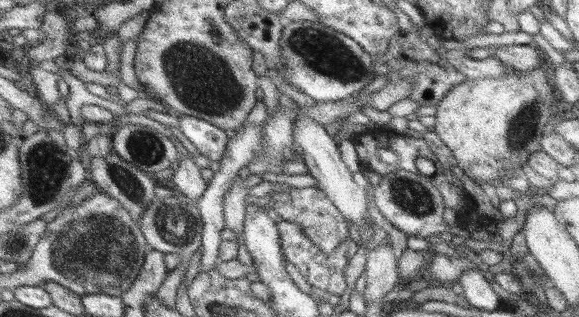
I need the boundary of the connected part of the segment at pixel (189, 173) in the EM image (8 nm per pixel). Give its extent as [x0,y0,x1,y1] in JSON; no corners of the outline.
[173,156,210,204]

